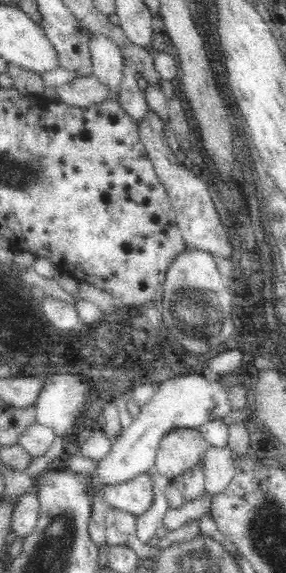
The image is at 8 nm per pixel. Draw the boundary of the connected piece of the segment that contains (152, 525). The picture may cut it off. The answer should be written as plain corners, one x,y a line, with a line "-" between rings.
154,471
151,472
151,477
153,477
155,500
145,514
136,517
136,535
144,545
147,545
153,535
163,527
162,518
169,508
164,492
170,483
170,479

